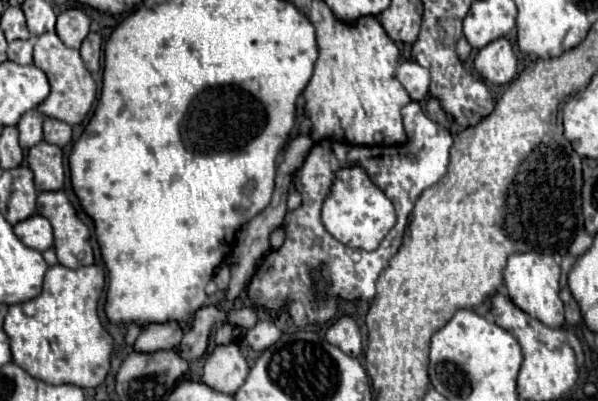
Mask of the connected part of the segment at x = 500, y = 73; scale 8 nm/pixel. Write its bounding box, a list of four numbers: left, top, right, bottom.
[474,37,518,85]

